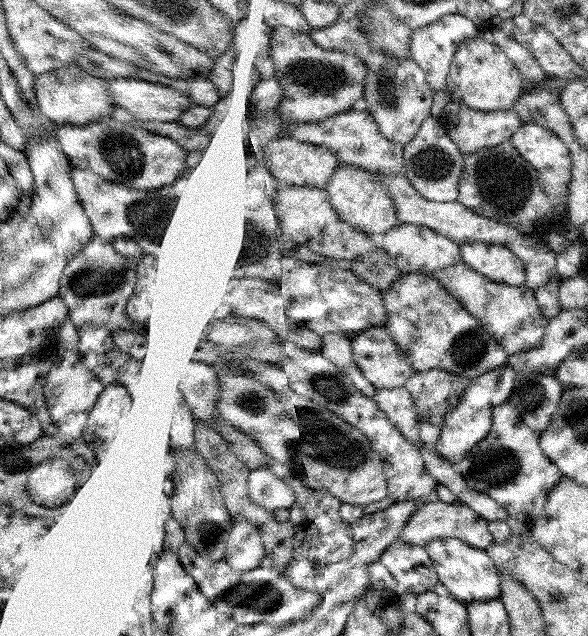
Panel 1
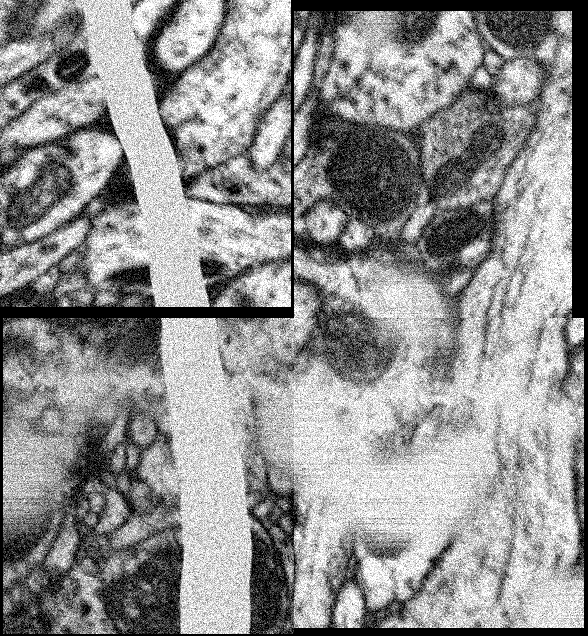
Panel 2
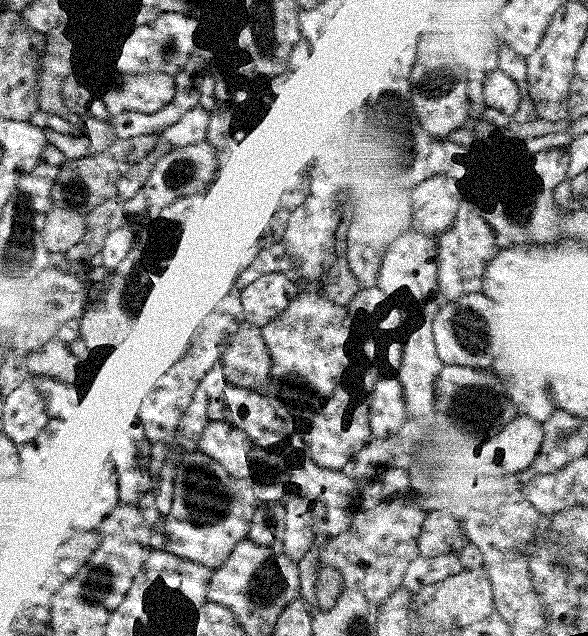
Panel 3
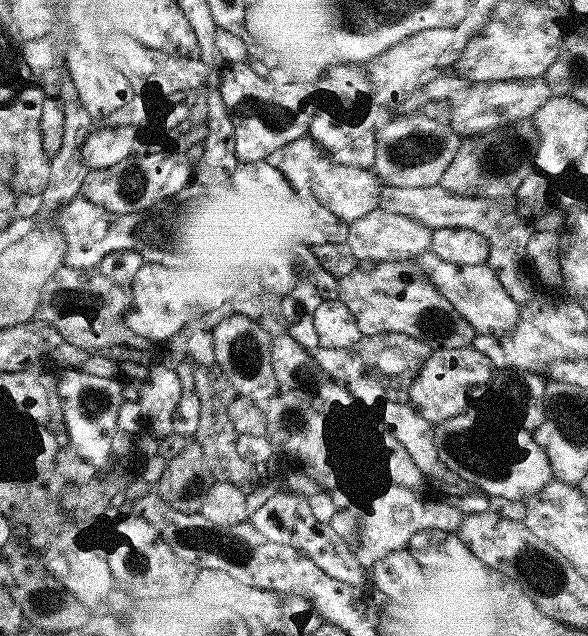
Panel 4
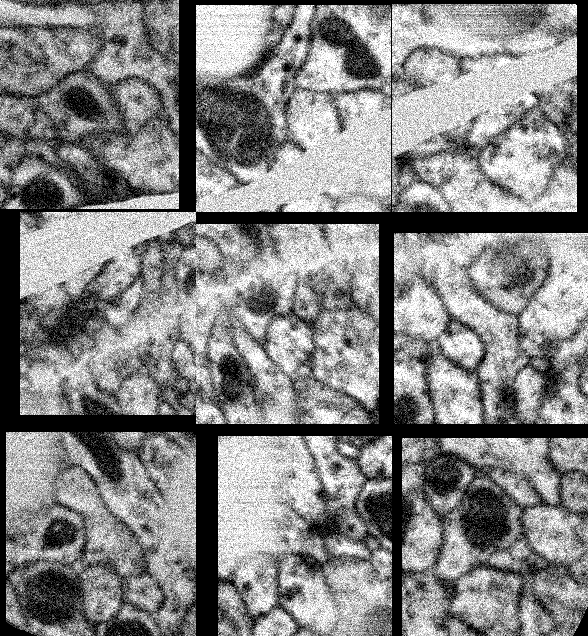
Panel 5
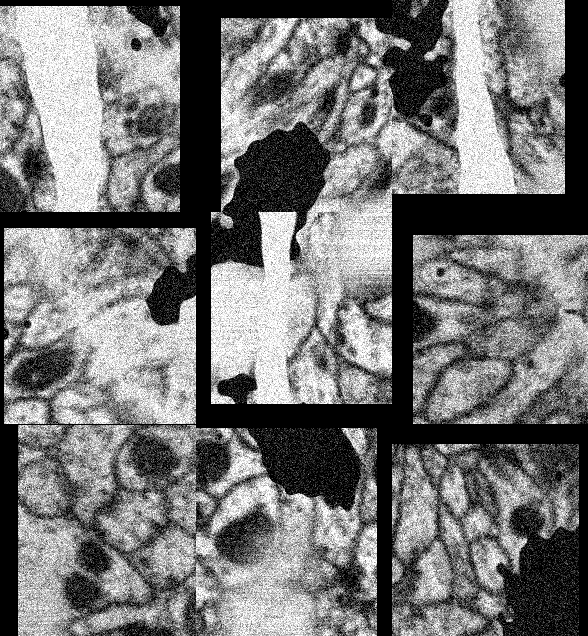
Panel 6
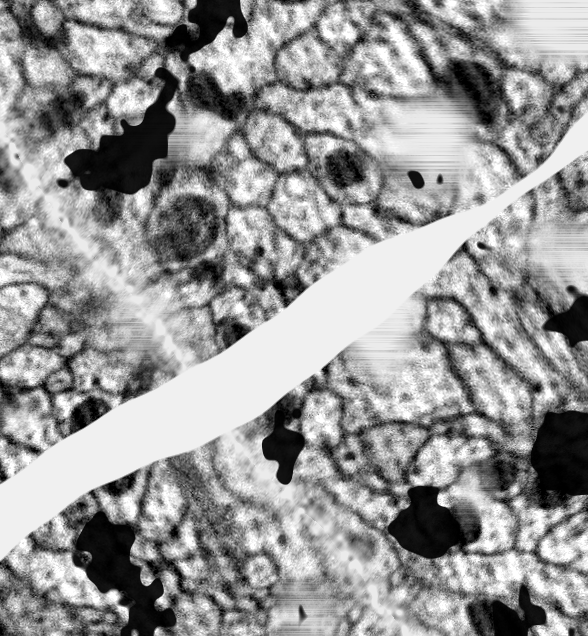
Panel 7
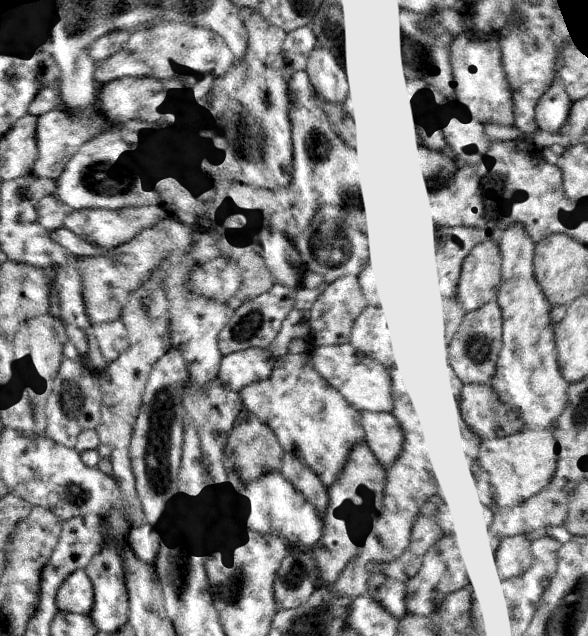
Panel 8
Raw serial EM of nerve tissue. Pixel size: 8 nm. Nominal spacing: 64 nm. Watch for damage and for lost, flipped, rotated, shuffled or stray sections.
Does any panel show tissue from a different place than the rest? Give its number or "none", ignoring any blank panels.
2

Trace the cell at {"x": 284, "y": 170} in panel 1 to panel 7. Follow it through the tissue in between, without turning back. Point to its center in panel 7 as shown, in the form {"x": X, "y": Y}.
{"x": 246, "y": 181}

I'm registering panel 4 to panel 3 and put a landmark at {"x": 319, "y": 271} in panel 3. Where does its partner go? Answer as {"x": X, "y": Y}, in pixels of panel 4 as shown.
{"x": 322, "y": 271}

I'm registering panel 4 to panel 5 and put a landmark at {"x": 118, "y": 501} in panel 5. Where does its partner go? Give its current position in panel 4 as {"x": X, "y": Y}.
{"x": 254, "y": 577}

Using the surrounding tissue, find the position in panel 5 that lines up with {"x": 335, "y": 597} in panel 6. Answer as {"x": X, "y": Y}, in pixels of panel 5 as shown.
{"x": 300, "y": 541}

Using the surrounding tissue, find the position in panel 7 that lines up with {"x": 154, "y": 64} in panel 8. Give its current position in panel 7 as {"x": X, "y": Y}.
{"x": 3, "y": 338}

